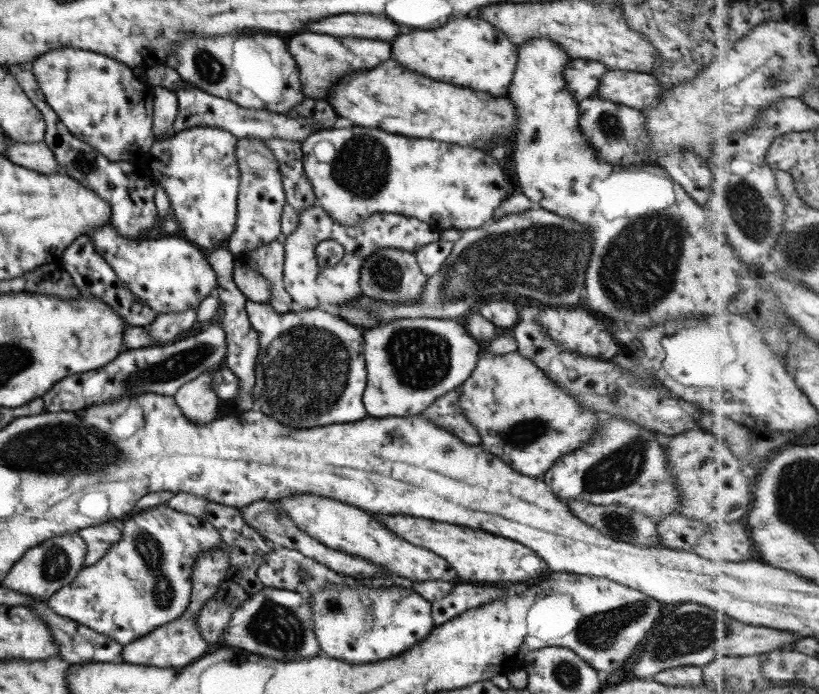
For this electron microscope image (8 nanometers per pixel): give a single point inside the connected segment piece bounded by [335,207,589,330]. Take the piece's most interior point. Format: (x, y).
(535, 253)

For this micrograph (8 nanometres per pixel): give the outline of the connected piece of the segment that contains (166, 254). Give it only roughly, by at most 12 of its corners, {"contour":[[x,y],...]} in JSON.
{"contour":[[88,232],[117,280],[151,310],[197,309],[215,271],[180,235]]}

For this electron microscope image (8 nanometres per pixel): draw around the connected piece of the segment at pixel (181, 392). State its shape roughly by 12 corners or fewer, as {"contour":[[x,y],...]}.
{"contour":[[217,368],[199,373],[172,394],[193,424],[218,418],[211,386]]}

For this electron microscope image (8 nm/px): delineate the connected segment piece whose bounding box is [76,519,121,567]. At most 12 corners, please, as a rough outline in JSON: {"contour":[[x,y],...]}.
{"contour":[[114,519],[76,531],[86,546],[84,567],[119,540]]}

